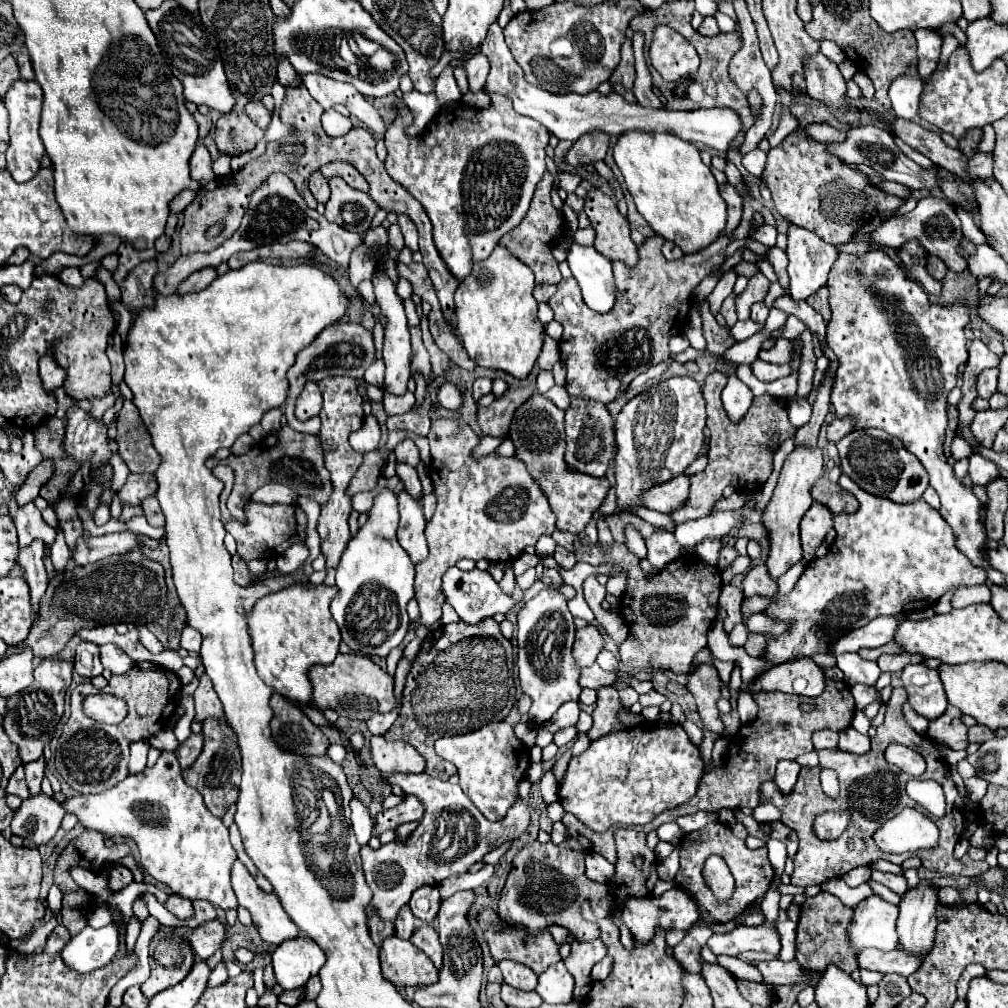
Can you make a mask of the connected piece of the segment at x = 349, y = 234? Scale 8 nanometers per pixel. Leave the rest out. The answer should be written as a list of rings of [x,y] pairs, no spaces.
[[[272,174],[254,194],[250,200],[250,206],[244,214],[244,220],[240,224],[240,228],[234,232],[234,236],[230,240],[226,240],[224,244],[220,244],[216,250],[212,250],[210,254],[190,254],[190,256],[180,256],[166,272],[160,272],[154,276],[152,280],[152,288],[156,294],[168,296],[174,294],[178,284],[182,282],[182,278],[190,276],[192,272],[212,266],[216,268],[218,264],[226,262],[234,252],[244,252],[244,250],[254,250],[258,246],[264,244],[274,244],[274,242],[290,242],[290,240],[302,240],[308,242],[316,248],[320,248],[324,254],[331,260],[335,261],[338,266],[342,266],[344,270],[349,266],[350,252],[354,246],[360,244],[360,233],[340,228],[334,222],[328,222],[322,214],[318,214],[316,210],[310,210],[304,202],[304,198],[294,190],[294,184],[290,182],[290,178],[286,178],[284,174]]]

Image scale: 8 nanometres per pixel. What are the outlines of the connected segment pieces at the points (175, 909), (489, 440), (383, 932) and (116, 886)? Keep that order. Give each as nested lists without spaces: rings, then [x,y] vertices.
[[[170,894],[168,902],[166,902],[166,908],[168,908],[174,916],[178,916],[178,918],[182,918],[182,920],[188,920],[188,918],[194,916],[192,900],[182,898],[180,894]]]
[[[483,436],[482,437],[482,446],[478,446],[478,454],[490,454],[495,451],[496,448],[502,443],[505,439],[505,436],[502,437],[492,437],[492,436]]]
[[[376,912],[370,914],[368,926],[370,926],[370,936],[374,938],[374,942],[376,942],[378,946],[382,944],[384,938],[394,936],[394,922],[390,922],[390,920],[382,920]]]
[[[112,866],[110,872],[108,872],[108,886],[110,886],[112,892],[122,890],[122,888],[128,886],[132,880],[134,880],[132,872],[130,872],[128,868],[124,868],[124,866]]]

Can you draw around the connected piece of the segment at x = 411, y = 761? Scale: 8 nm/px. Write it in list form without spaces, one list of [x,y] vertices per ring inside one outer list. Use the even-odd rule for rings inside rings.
[[[374,736],[372,738],[372,760],[382,772],[424,772],[426,770],[426,760],[422,754],[408,742],[396,740],[388,742],[384,736]]]

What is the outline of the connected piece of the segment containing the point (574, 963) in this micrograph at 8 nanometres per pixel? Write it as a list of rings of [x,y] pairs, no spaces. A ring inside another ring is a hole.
[[[596,938],[594,942],[572,942],[572,952],[564,960],[564,964],[566,964],[568,972],[576,980],[574,998],[578,1002],[584,1002],[586,1000],[586,994],[590,992],[590,986],[592,986],[590,970],[604,956],[606,956],[606,948],[602,946],[602,940],[600,938]]]

